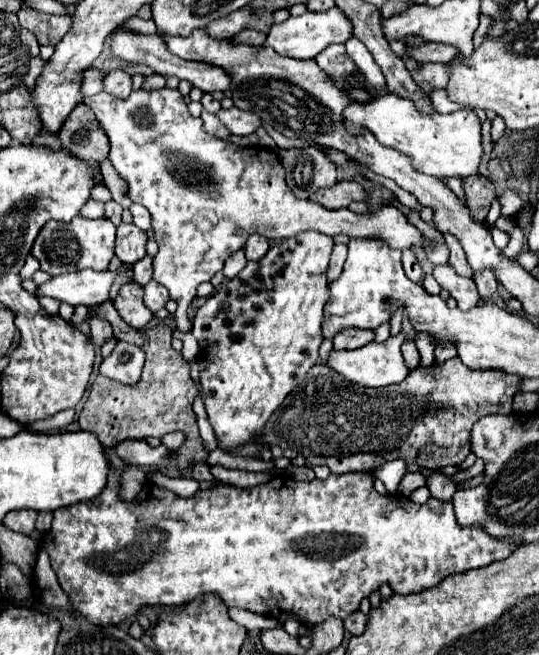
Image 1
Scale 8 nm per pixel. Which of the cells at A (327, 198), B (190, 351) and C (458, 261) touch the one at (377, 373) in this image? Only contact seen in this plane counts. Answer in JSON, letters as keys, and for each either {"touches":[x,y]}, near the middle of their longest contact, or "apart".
{"A":"apart","B":"apart","C":"apart"}

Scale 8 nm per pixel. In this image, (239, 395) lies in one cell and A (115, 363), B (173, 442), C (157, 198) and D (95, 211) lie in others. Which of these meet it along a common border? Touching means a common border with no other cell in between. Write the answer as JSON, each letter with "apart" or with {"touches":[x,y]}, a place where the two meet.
{"A":"apart","B":"apart","C":{"touches":[304,231]},"D":"apart"}

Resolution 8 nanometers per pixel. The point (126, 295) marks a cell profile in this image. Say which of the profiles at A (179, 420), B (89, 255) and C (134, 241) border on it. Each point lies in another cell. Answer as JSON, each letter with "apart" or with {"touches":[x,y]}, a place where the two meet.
{"A":{"touches":[123,320]},"B":"apart","C":"apart"}

